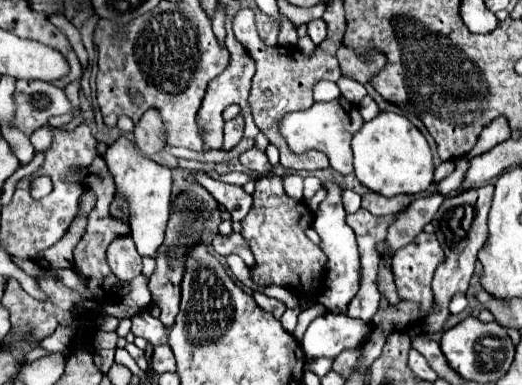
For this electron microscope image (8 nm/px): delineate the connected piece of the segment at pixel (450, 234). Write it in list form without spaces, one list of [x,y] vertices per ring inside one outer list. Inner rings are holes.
[[[487,183],[487,185],[477,187],[473,191],[465,191],[457,197],[449,197],[449,199],[443,201],[437,215],[431,221],[433,227],[435,227],[435,235],[439,239],[441,247],[443,247],[445,259],[435,269],[435,277],[433,277],[435,307],[425,319],[425,331],[427,333],[441,331],[443,323],[451,315],[449,313],[449,301],[451,301],[453,293],[455,291],[467,293],[467,289],[469,289],[469,279],[473,275],[473,267],[475,267],[475,261],[477,261],[477,251],[481,249],[481,245],[487,239],[487,215],[489,215],[489,209],[491,209],[493,191],[495,191],[495,187],[491,183]]]

